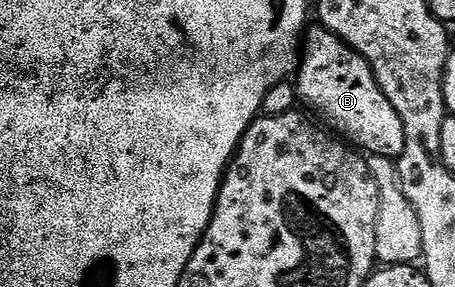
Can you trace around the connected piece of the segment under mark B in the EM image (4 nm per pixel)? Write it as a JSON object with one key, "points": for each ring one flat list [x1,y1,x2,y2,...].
{"points":[[309,28,302,38,298,76,294,81,299,100,303,104,305,101,313,109,311,112,317,118,325,117,328,120,327,128,335,131,345,142,351,143,357,150,368,155,384,156,391,159,400,157,402,147,406,147,406,131,402,127,402,119,398,119,398,111,394,111,390,99,386,99,382,87,378,87,366,59,362,59,362,55,354,52,349,45,342,39,338,39,338,35,334,35,329,29,315,28]]}

